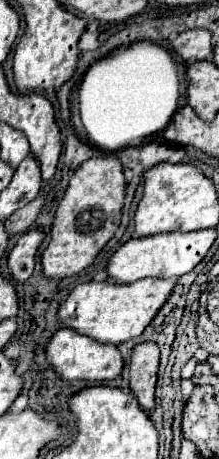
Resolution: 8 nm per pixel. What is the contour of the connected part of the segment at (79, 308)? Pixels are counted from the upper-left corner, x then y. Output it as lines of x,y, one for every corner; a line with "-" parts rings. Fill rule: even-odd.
141,279
135,283
89,281
77,285
59,307
59,321
99,343
123,343
139,337
167,303
179,279

